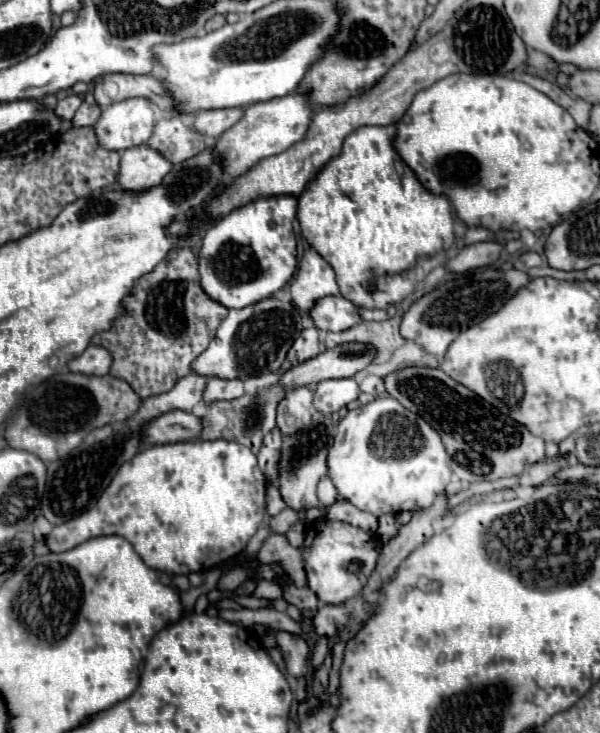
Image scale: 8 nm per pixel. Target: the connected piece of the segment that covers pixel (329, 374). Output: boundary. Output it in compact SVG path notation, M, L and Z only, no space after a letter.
M342 344L332 350L326 350L318 354L316 358L302 362L294 368L290 368L280 382L284 386L306 386L306 384L318 384L320 380L328 378L352 378L360 370L368 368L376 358L376 348L372 344Z

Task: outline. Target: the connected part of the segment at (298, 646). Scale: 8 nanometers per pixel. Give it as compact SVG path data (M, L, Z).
M278 632L276 642L284 652L288 674L292 678L300 678L308 672L308 658L310 658L310 648L308 642L302 636L288 634L288 632Z

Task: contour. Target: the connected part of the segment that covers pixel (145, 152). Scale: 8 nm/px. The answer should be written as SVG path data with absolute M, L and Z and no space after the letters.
M140 144L122 152L118 180L124 190L140 192L160 184L170 168L172 162L168 162L164 154L152 150L152 146L148 144Z

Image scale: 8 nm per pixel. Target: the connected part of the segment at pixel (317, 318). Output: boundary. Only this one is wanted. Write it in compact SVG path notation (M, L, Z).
M328 296L310 310L314 324L326 332L344 332L362 322L358 308L344 296Z

